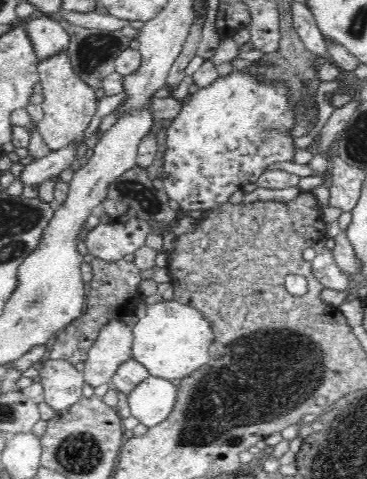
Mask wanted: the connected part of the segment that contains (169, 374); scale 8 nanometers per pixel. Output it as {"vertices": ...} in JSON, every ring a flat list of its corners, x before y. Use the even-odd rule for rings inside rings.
{"vertices":[[174,300,146,305,146,315,132,327,131,359,140,363,150,376,166,380,182,380,207,362,208,345,213,333,202,314,193,307]]}

